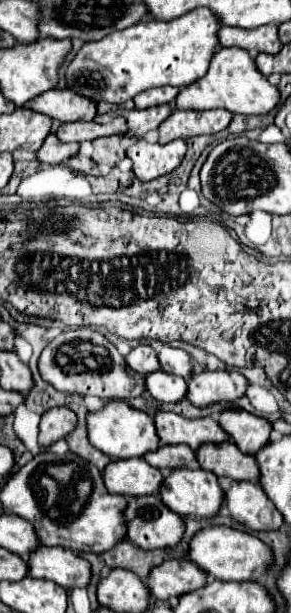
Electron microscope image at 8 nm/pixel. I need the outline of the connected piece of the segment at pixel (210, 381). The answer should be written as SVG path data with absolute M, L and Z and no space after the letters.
M236 370L196 372L188 380L188 400L198 406L210 406L218 402L236 402L246 396L248 380Z

